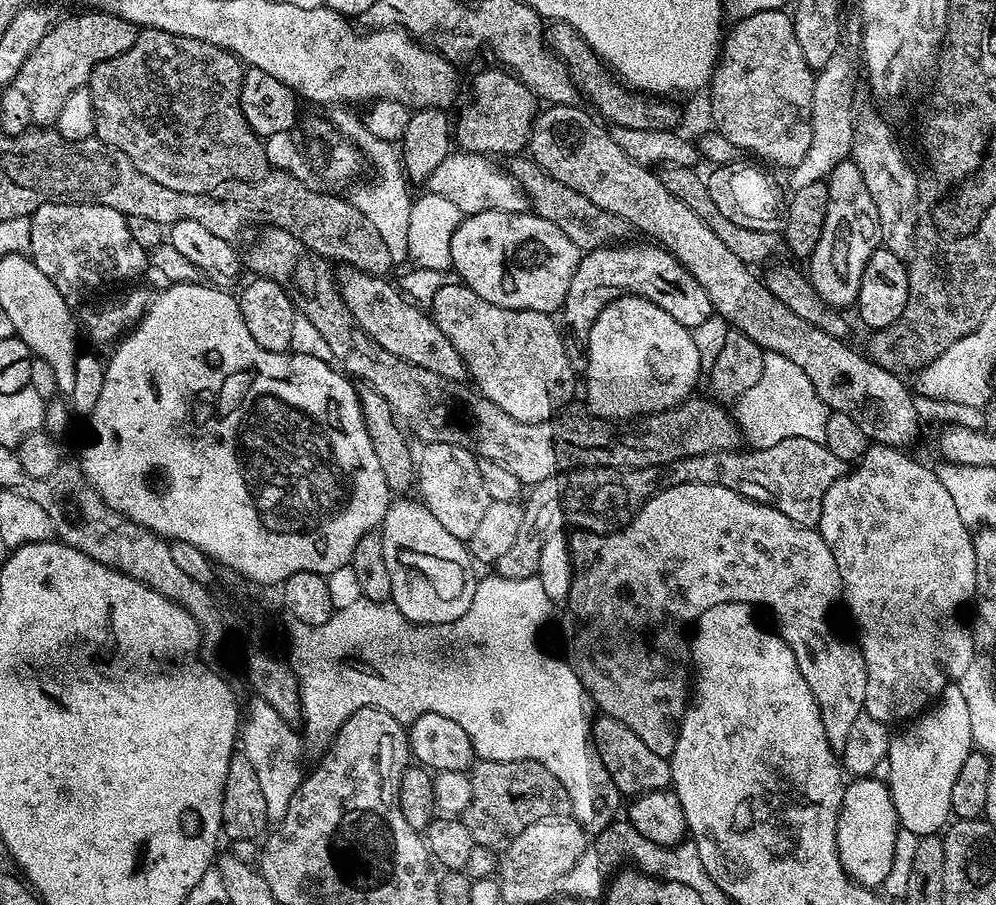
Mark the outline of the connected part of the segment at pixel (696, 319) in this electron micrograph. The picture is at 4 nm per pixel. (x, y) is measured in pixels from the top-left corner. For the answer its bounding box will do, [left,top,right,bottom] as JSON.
[562,242,714,341]

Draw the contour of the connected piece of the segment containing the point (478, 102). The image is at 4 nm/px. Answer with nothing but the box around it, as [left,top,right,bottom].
[454,68,540,155]

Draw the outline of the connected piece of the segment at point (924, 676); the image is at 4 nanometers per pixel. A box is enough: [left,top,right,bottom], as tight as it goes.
[818,443,976,726]

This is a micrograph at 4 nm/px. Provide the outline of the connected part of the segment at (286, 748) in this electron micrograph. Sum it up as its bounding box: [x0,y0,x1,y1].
[242,698,302,822]

